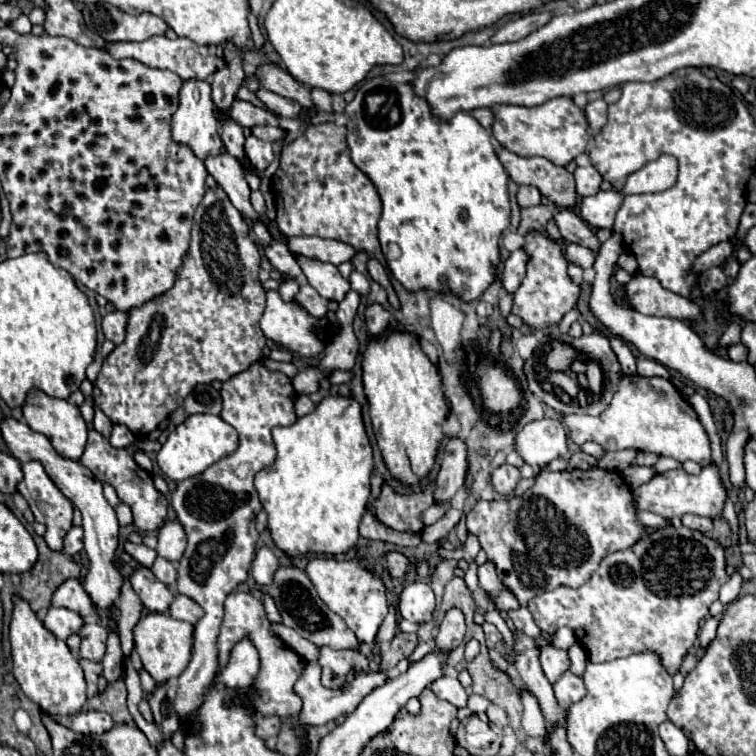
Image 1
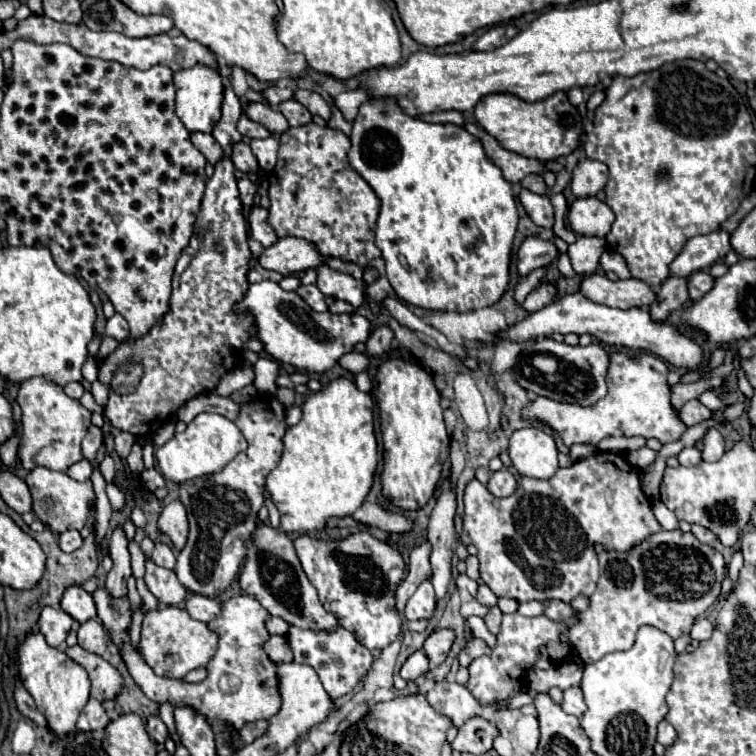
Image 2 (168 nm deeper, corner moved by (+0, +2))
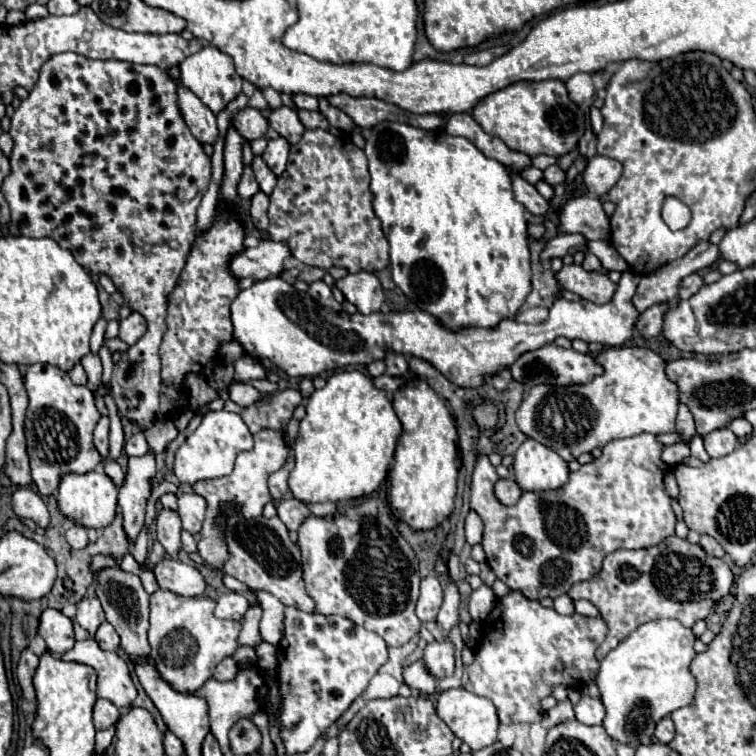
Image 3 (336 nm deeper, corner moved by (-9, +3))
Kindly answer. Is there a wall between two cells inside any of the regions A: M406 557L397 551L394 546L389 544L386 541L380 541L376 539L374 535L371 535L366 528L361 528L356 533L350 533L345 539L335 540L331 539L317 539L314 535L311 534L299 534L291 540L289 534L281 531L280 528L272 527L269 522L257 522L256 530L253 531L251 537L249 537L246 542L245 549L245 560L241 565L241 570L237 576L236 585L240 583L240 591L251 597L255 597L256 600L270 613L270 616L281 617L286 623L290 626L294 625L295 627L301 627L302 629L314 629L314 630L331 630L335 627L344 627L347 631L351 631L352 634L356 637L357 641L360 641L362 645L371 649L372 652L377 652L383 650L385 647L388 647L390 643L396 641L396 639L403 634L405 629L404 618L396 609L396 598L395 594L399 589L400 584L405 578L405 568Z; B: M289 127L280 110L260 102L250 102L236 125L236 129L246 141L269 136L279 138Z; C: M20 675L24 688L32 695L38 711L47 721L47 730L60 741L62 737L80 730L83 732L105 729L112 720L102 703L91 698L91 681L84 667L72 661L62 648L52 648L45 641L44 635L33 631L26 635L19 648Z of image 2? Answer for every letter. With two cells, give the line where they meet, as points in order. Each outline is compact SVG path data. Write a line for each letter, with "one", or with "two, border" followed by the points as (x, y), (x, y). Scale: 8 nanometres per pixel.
A: two, border (293, 540), (293, 547), (301, 569), (315, 588), (319, 602), (337, 620), (339, 626)
B: two, border (245, 114), (259, 122), (271, 135)
C: two, border (90, 697), (78, 715), (76, 721), (77, 729)

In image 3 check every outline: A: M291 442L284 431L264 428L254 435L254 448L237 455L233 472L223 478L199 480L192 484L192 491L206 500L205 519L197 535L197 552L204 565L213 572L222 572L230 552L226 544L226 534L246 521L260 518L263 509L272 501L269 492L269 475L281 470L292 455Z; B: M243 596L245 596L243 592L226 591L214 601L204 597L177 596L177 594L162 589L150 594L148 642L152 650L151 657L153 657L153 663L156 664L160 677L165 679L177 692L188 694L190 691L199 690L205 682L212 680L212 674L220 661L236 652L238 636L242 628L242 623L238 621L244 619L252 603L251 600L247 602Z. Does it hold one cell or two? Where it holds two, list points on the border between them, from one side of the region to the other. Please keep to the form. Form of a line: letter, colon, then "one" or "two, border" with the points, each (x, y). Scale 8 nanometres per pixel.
A: one
B: two, border (216, 601), (213, 609), (215, 616), (237, 621)

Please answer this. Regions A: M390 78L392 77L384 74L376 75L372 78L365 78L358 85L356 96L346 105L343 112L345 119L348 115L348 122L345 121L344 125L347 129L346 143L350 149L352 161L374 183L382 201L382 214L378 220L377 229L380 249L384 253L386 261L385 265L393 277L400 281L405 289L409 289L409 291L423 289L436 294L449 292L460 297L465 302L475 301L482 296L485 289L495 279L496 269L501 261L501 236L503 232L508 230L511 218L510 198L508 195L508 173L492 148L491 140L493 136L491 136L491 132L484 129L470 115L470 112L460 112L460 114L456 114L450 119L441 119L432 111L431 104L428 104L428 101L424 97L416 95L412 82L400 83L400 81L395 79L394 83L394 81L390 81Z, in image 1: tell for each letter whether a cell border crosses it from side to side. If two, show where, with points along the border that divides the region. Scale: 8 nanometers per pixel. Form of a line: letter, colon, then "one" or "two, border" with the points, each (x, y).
A: one

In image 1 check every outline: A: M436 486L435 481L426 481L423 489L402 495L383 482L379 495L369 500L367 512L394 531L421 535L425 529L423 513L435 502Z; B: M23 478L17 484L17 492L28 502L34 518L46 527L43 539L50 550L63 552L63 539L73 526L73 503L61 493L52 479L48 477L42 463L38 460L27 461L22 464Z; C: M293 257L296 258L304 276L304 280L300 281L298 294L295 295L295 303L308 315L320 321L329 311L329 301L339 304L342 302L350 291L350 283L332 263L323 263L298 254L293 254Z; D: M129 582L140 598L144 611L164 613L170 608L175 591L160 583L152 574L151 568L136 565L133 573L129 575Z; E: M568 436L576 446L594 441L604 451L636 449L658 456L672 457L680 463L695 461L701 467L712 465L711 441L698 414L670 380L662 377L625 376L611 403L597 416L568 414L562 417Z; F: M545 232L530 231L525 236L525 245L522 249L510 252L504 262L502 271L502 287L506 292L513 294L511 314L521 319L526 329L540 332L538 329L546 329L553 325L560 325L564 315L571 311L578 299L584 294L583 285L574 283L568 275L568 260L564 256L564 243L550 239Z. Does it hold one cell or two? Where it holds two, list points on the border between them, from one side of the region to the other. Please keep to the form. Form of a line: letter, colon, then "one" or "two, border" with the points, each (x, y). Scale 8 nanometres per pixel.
A: one
B: one
C: two, border (303, 280), (316, 291), (328, 301)
D: one
E: one
F: two, border (523, 247), (527, 257), (525, 272), (517, 289), (512, 293)

